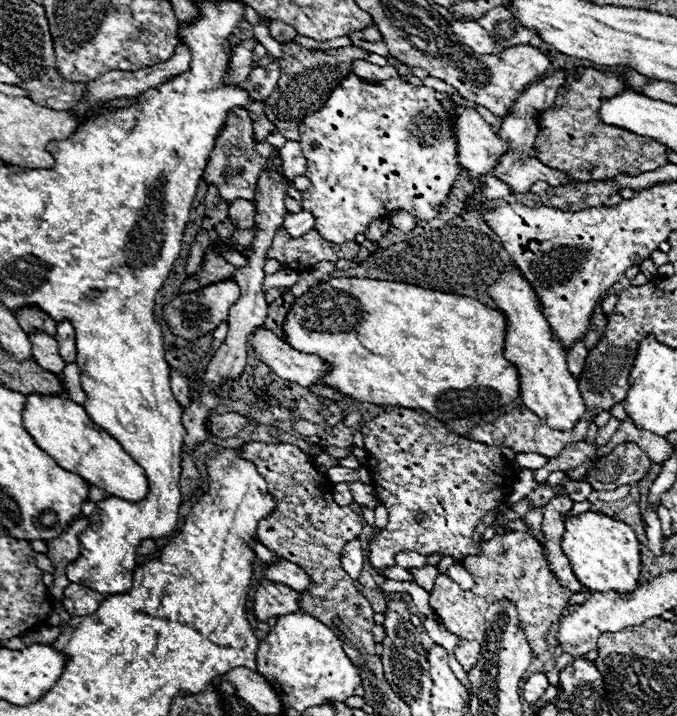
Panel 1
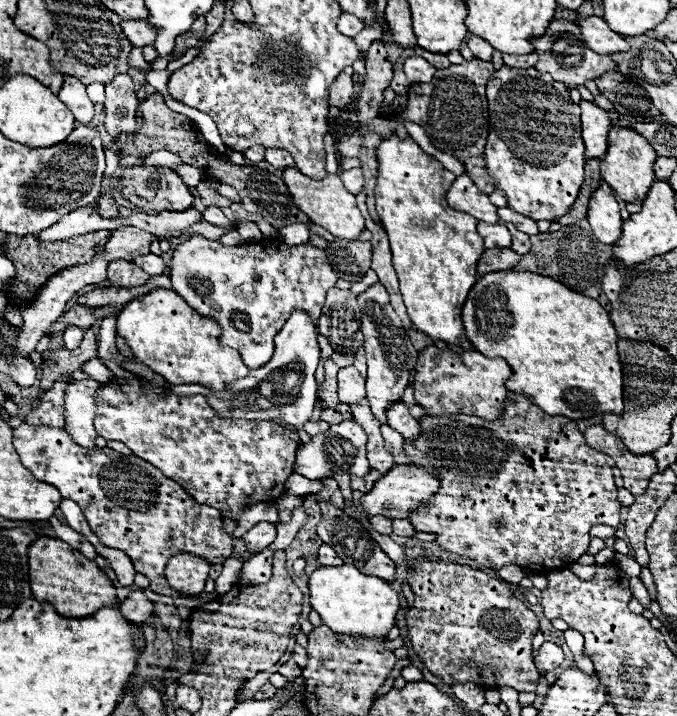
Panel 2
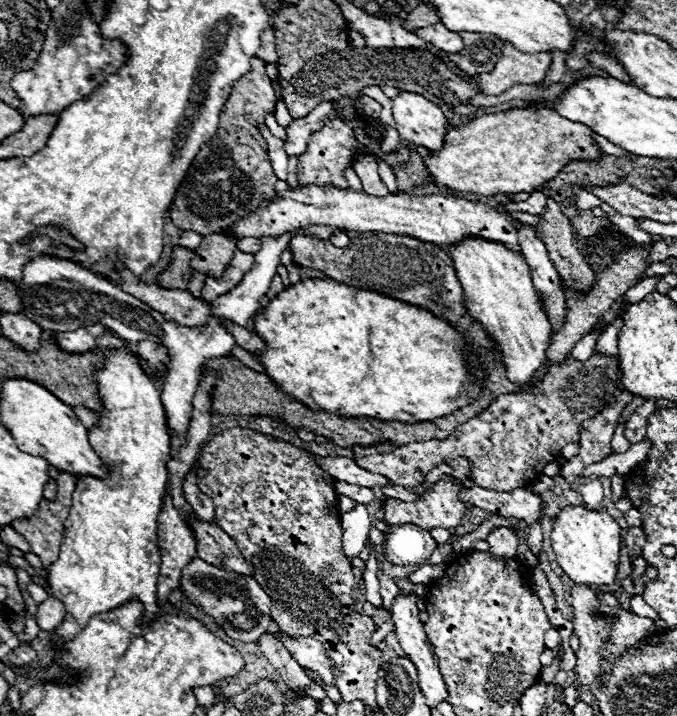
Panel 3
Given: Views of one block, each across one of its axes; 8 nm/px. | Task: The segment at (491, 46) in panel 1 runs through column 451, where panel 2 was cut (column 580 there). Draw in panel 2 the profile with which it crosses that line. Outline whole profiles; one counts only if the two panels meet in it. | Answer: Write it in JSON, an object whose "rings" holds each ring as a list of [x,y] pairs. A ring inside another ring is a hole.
{"rings":[[[590,16],[588,20],[578,22],[582,28],[582,38],[588,48],[596,50],[598,54],[614,54],[614,52],[628,52],[630,46],[622,34],[610,30],[608,22],[600,16]]]}

